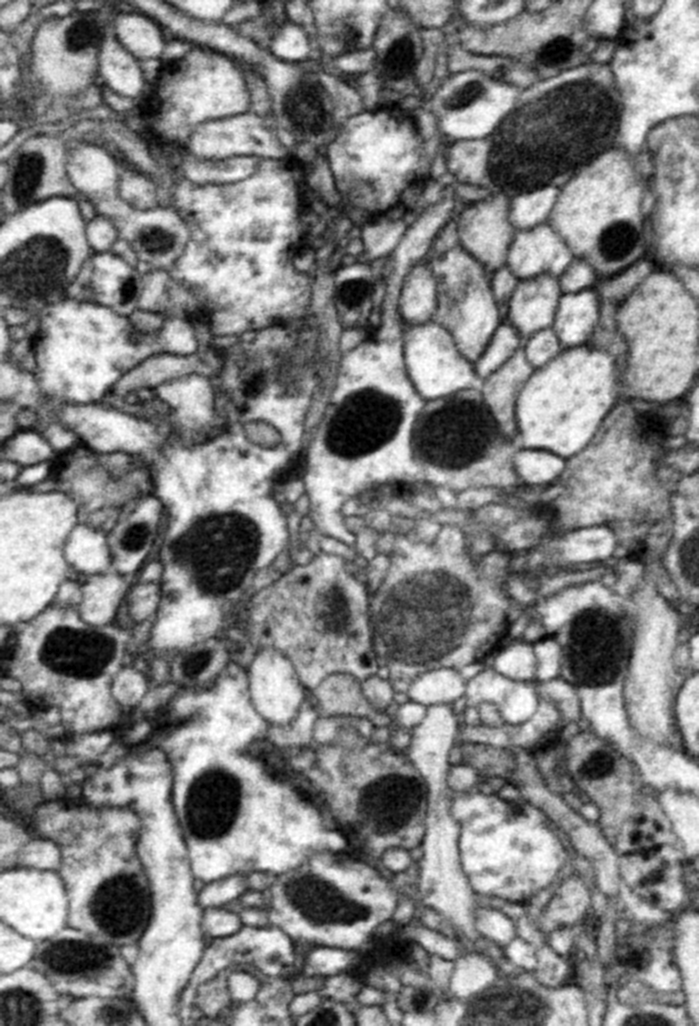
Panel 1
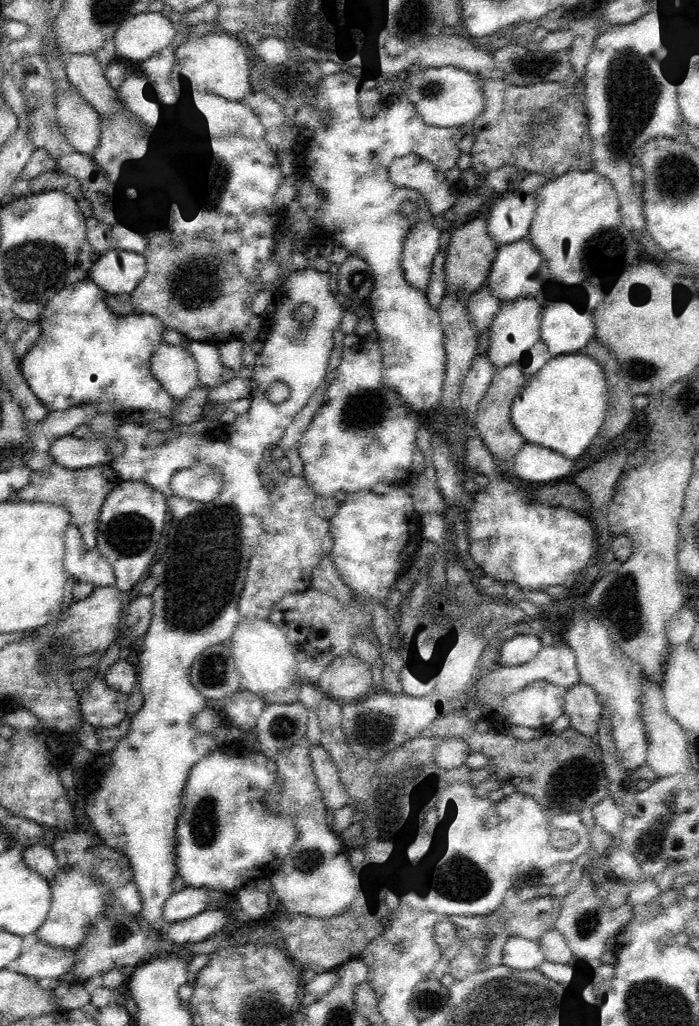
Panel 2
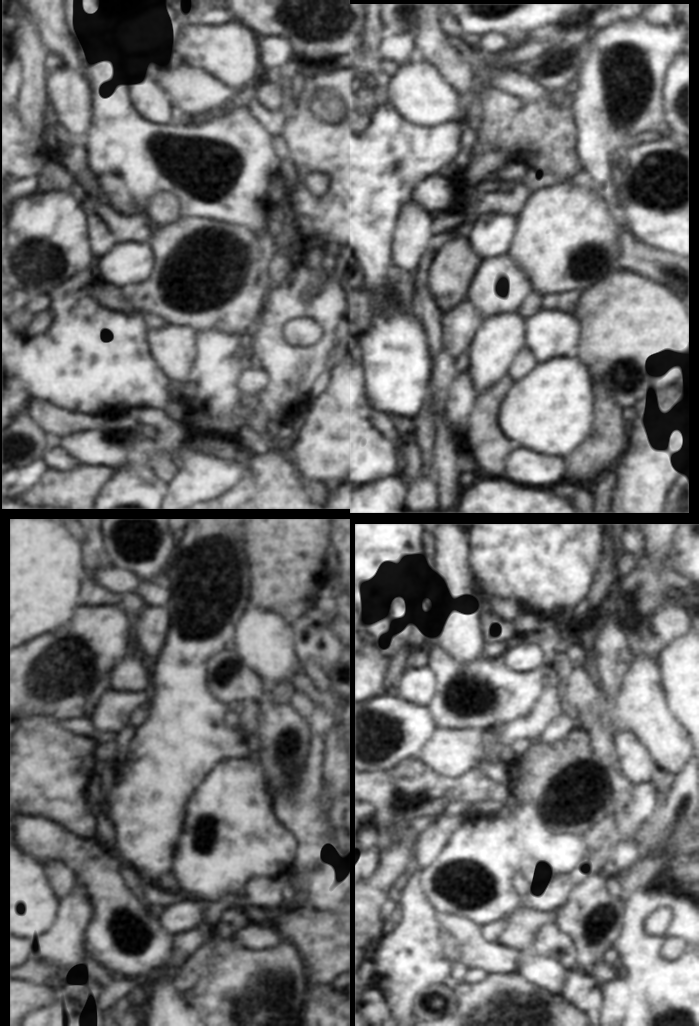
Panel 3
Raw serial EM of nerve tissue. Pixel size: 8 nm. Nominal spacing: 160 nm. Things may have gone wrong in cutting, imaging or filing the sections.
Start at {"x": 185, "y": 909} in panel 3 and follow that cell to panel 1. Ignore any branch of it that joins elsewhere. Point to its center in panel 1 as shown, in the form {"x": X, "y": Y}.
{"x": 216, "y": 894}

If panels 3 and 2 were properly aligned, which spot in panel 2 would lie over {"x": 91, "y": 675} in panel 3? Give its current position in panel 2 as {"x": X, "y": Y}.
{"x": 81, "y": 669}

